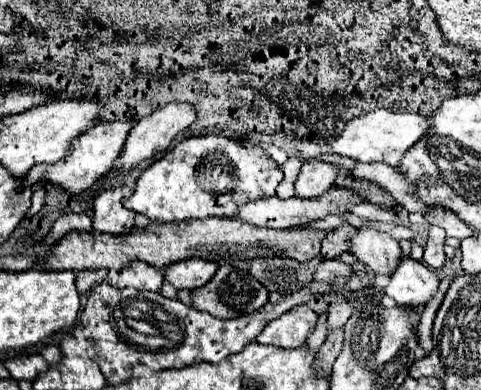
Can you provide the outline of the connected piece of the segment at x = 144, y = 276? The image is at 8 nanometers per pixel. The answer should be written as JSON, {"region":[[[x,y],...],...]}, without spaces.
{"region":[[[129,261],[119,271],[117,287],[135,287],[135,289],[147,289],[147,291],[159,291],[165,281],[165,275],[161,269],[147,265],[143,261]]]}

